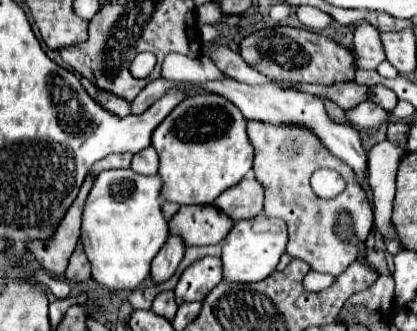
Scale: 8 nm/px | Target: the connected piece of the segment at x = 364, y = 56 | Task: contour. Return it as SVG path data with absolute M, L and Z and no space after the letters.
M358 24L354 30L354 48L356 48L356 68L374 70L380 62L386 60L380 30L372 24Z

